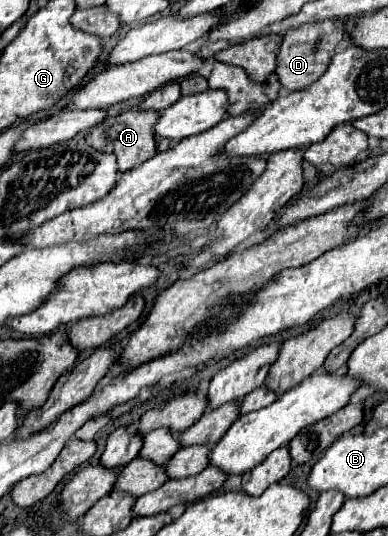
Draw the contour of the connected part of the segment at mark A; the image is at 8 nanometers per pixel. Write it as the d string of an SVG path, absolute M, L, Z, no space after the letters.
M131 109L131 111L125 111L115 117L105 117L99 125L89 129L89 133L85 135L85 143L89 147L95 147L101 153L113 153L117 157L117 169L121 173L129 171L133 167L141 165L143 161L151 159L157 153L155 135L151 135L151 127L155 125L157 117L159 117L159 113L155 113L155 111L139 111L139 109Z

